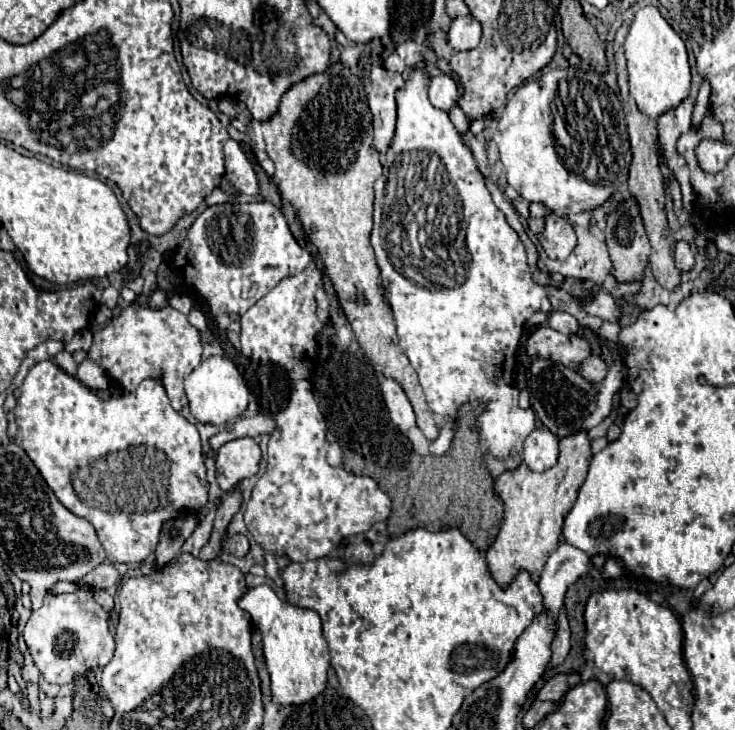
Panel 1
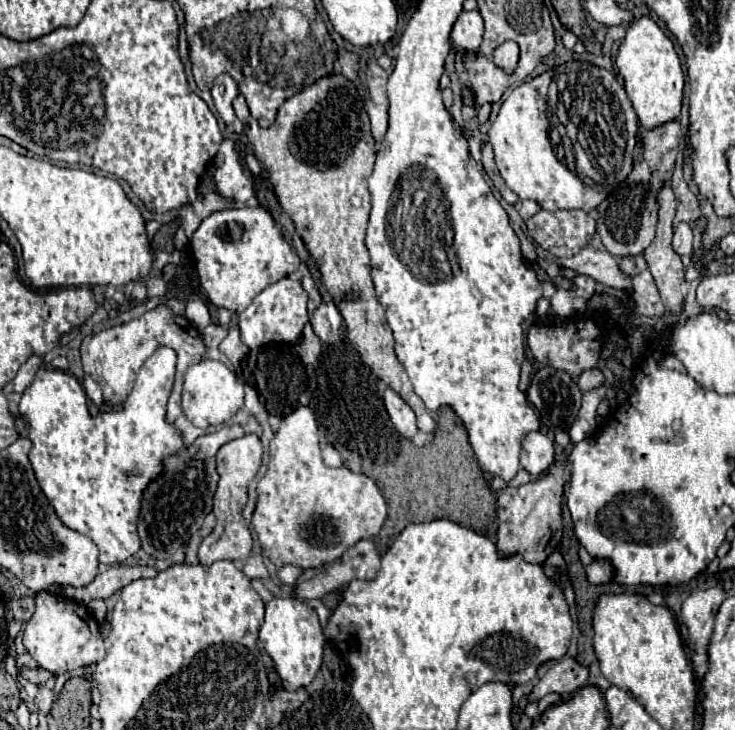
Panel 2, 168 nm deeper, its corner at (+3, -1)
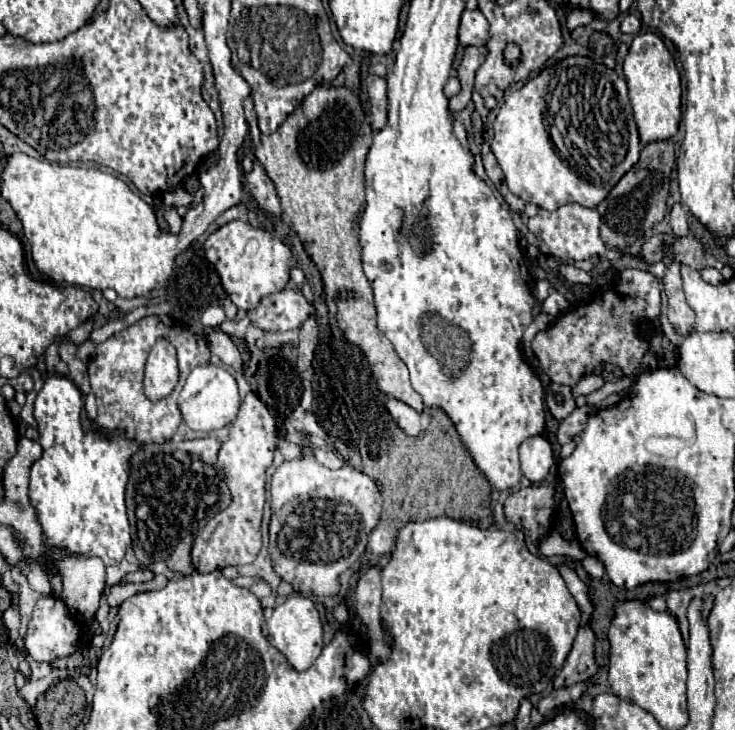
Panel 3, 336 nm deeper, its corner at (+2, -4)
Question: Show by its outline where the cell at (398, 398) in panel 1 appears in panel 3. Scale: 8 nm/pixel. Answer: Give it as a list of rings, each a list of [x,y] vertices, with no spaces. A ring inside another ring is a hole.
[[[388,400],[386,404],[390,416],[396,420],[396,424],[408,434],[408,436],[418,436],[420,434],[420,414],[410,408],[408,404],[400,402],[400,400]]]

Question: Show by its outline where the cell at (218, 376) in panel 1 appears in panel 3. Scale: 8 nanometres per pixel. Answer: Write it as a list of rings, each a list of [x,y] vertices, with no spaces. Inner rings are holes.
[[[212,364],[198,366],[190,372],[190,376],[180,392],[178,406],[180,406],[184,422],[196,432],[212,432],[212,430],[224,428],[238,416],[238,408],[240,408],[238,384],[236,384],[234,376],[220,366],[212,366]]]

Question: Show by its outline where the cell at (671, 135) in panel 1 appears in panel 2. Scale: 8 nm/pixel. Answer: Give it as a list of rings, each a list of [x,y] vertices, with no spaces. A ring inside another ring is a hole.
[[[669,121],[665,125],[659,125],[643,135],[643,157],[635,163],[629,177],[597,207],[599,211],[599,223],[597,231],[601,235],[601,241],[605,249],[615,257],[627,257],[643,253],[653,237],[655,237],[655,225],[657,225],[657,195],[661,187],[671,179],[675,159],[679,153],[679,139],[681,139],[681,125],[679,121]]]

